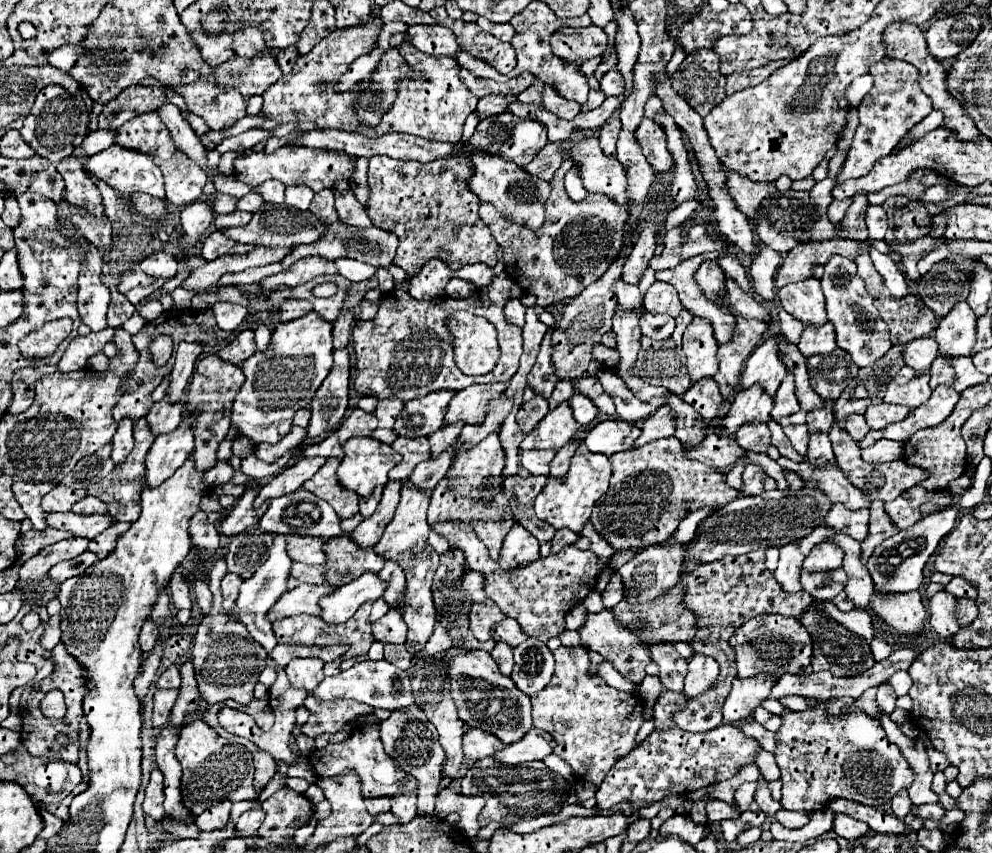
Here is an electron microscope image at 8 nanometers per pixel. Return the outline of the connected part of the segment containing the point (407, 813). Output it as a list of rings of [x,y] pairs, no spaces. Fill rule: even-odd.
[[[416,791],[406,795],[392,797],[392,813],[400,819],[400,823],[408,823],[416,817]]]

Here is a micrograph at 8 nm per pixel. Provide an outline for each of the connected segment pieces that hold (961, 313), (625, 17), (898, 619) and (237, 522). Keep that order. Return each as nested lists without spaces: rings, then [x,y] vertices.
[[[966,301],[958,303],[958,307],[954,307],[954,311],[950,311],[938,323],[934,339],[938,341],[942,355],[970,357],[972,345],[976,341],[976,315],[970,311]]]
[[[624,7],[622,11],[614,11],[614,19],[618,25],[616,31],[616,51],[618,51],[618,71],[622,73],[624,81],[626,81],[626,91],[624,95],[630,95],[632,91],[632,67],[638,59],[638,51],[640,51],[640,39],[638,39],[638,31],[636,31],[636,23],[634,17],[630,15],[630,9]]]
[[[918,591],[880,595],[874,593],[870,605],[886,619],[886,623],[900,635],[922,635],[926,623],[926,607]]]
[[[232,456],[229,464],[235,469],[232,477],[232,482],[236,484],[245,484],[246,489],[242,497],[236,501],[236,505],[226,513],[226,521],[220,523],[220,533],[222,535],[240,535],[246,533],[250,527],[254,527],[258,523],[258,509],[252,507],[252,501],[260,490],[258,485],[252,486],[252,483],[257,484],[257,480],[243,474],[240,471],[241,459],[237,456]]]

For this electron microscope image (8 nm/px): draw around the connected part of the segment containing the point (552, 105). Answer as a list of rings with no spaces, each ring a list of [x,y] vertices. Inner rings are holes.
[[[544,85],[542,105],[544,105],[548,111],[552,111],[554,115],[562,117],[562,119],[574,119],[574,117],[580,113],[580,105],[578,105],[578,103],[560,97],[560,95],[554,91],[554,87],[550,87],[550,85]]]

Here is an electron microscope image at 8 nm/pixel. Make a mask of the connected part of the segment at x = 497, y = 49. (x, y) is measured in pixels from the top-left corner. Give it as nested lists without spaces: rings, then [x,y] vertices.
[[[450,19],[450,25],[446,25],[446,27],[458,37],[458,45],[462,51],[470,53],[476,59],[486,61],[502,75],[508,75],[514,69],[516,53],[510,43],[504,43],[504,41],[496,39],[494,35],[482,31],[476,23],[464,23],[464,21]]]

